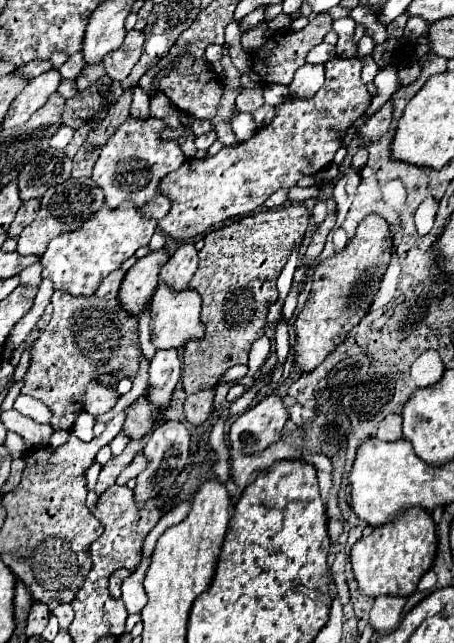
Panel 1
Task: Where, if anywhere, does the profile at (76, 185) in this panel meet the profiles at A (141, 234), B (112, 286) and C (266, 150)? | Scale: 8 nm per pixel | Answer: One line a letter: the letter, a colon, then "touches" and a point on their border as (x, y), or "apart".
A: touches (71, 230)
B: apart
C: apart

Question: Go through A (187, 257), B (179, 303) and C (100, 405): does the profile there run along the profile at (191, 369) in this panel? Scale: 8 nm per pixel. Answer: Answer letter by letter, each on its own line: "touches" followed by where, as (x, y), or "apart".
A: touches (196, 269)
B: touches (199, 316)
C: apart

